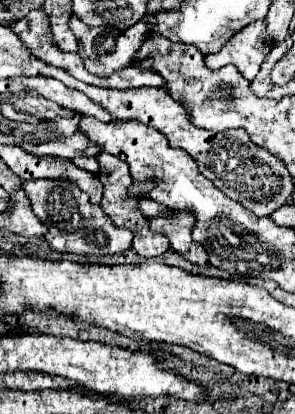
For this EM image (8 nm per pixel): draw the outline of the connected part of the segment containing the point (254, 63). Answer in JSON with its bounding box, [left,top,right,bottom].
[205,22,271,80]

